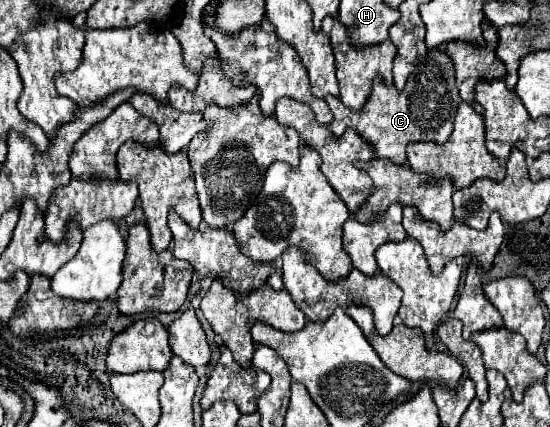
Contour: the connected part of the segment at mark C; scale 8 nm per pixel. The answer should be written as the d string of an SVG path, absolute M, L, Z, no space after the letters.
M440 47L440 51L428 51L424 63L416 65L416 71L408 77L404 91L398 93L394 87L386 87L382 79L376 79L364 111L348 111L348 107L332 95L328 95L326 103L334 115L334 121L330 123L334 137L340 137L346 129L354 129L364 137L364 141L368 141L376 159L386 157L398 165L406 165L406 147L410 143L428 141L440 145L448 141L460 97L456 91L452 63L448 63L448 55L444 55L444 47Z

